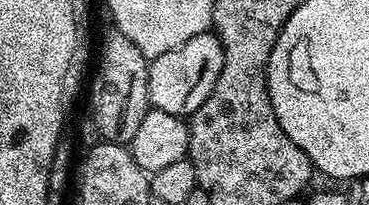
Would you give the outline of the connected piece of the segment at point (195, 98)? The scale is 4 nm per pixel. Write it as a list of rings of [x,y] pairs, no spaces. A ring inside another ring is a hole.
[[[214,32],[193,35],[171,51],[157,55],[147,67],[147,100],[161,111],[169,111],[174,117],[190,118],[191,114],[209,99],[217,75],[223,66],[223,45]]]

